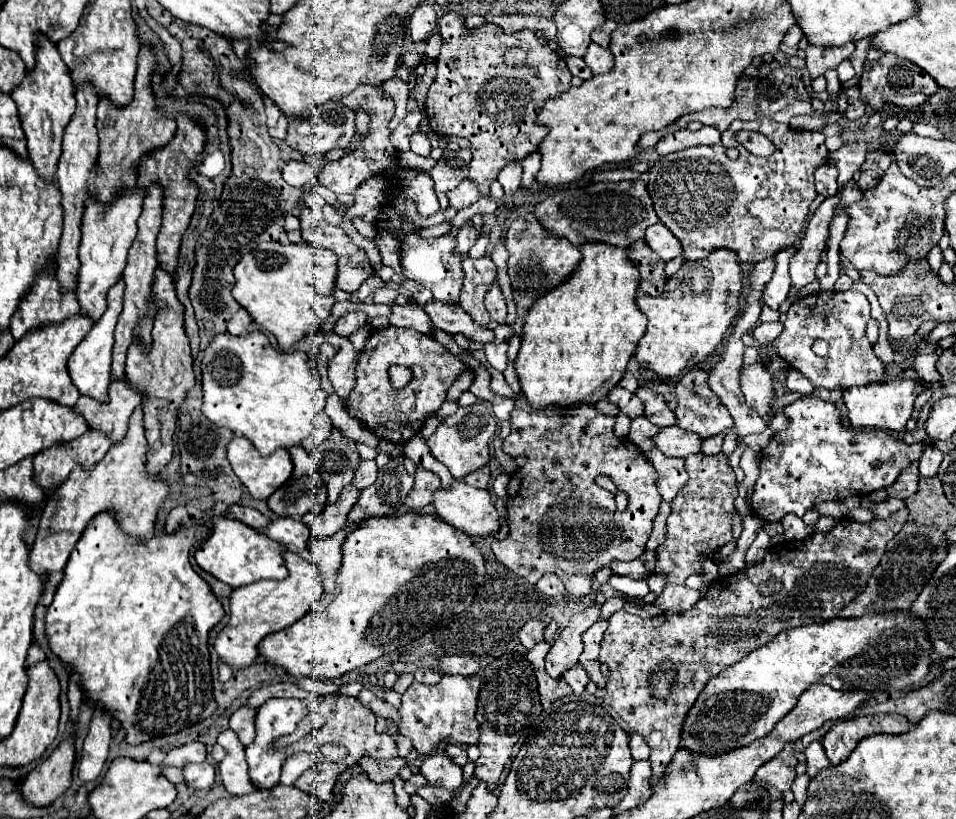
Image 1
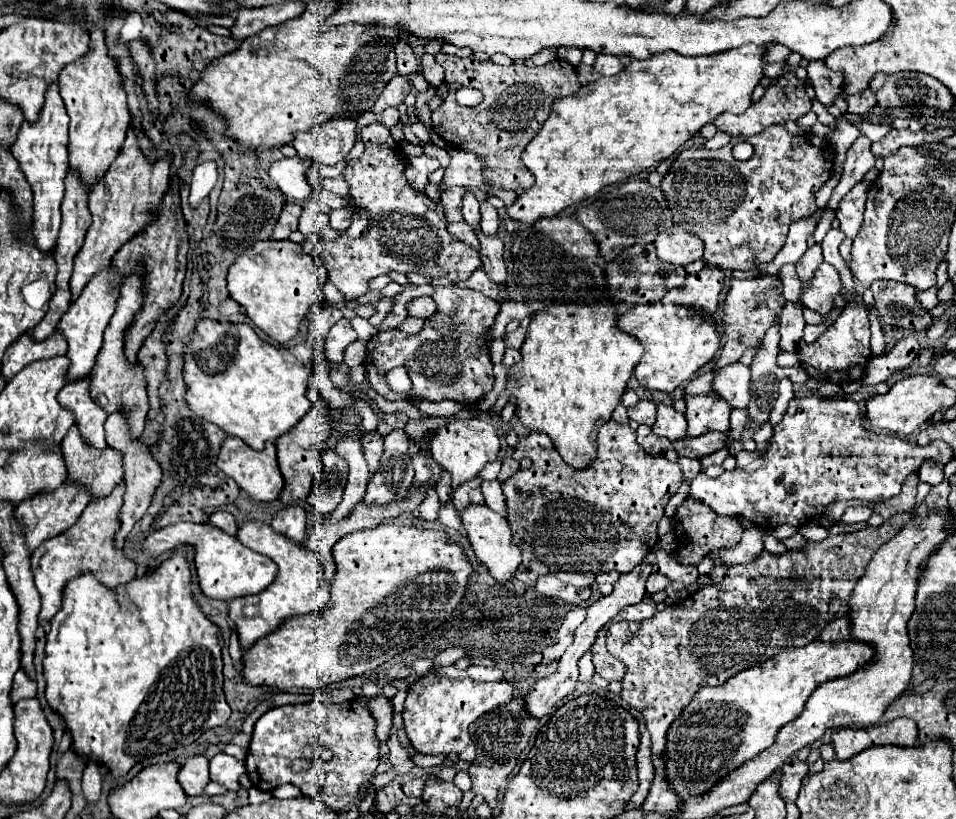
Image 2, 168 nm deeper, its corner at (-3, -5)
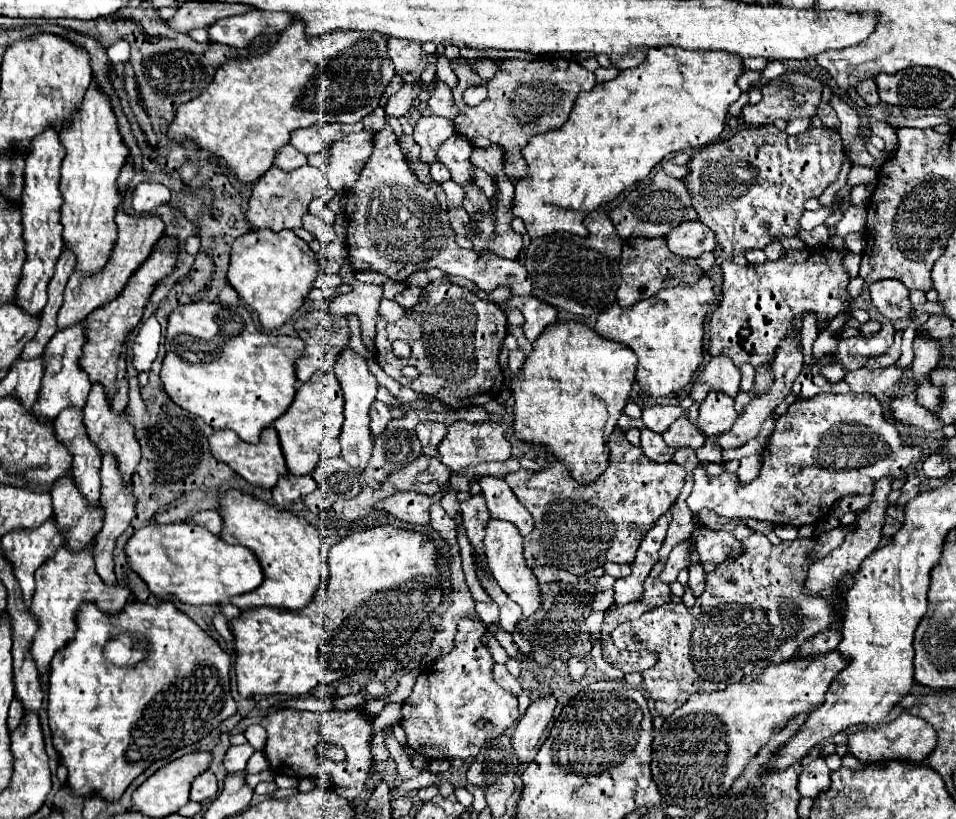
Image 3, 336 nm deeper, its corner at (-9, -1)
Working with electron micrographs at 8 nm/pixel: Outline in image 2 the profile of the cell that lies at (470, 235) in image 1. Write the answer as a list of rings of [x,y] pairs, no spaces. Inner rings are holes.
[[[468,190],[464,200],[462,200],[462,214],[464,214],[464,222],[472,226],[474,234],[478,234],[478,224],[480,224],[480,204],[474,198],[474,194]]]

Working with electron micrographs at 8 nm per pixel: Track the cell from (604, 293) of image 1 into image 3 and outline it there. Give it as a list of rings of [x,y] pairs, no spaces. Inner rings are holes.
[[[580,322],[552,324],[534,342],[532,354],[526,358],[524,370],[512,382],[514,404],[514,436],[520,442],[544,446],[546,452],[554,454],[570,472],[578,484],[598,480],[608,466],[608,436],[616,428],[622,408],[628,404],[630,388],[634,382],[638,358],[628,346],[600,338],[592,328]]]

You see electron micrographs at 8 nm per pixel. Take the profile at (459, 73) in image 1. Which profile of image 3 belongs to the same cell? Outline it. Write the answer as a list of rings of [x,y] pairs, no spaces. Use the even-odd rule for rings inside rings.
[[[460,58],[460,60],[452,62],[452,70],[456,70],[456,76],[460,80],[460,84],[454,88],[454,102],[460,108],[460,116],[454,118],[454,130],[456,130],[456,134],[466,136],[466,138],[488,138],[490,142],[500,144],[506,150],[504,174],[508,178],[520,178],[520,176],[526,174],[526,164],[524,164],[524,158],[522,158],[520,150],[528,144],[530,136],[560,128],[570,116],[572,106],[576,102],[576,96],[584,90],[592,90],[596,80],[594,80],[594,74],[590,70],[586,70],[578,62],[566,60],[566,58],[538,58],[538,60],[530,60],[530,62],[528,60],[506,60],[506,62],[500,62],[500,66],[502,66],[502,70],[486,84],[486,90],[488,90],[486,100],[482,100],[478,106],[472,108],[464,102],[462,92],[470,86],[478,86],[480,76],[472,70],[468,60]]]

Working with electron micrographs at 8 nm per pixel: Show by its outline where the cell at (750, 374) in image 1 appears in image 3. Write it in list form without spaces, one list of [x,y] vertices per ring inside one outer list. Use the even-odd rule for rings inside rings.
[[[726,356],[710,358],[710,362],[694,380],[690,398],[694,402],[702,402],[708,390],[718,390],[728,396],[736,396],[740,390],[740,376],[742,376],[740,370]]]

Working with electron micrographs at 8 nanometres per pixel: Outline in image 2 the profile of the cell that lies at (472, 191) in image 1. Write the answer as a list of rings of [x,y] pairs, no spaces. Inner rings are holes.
[[[448,188],[442,192],[442,206],[448,222],[462,220],[460,208],[462,208],[462,196],[466,194],[466,188]]]

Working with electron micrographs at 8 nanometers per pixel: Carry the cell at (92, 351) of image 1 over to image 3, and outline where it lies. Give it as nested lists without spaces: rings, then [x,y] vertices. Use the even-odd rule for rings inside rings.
[[[62,410],[56,418],[56,434],[60,436],[60,444],[72,452],[72,474],[76,476],[76,486],[88,496],[88,500],[92,500],[92,504],[98,504],[102,454],[84,430],[82,410]]]

